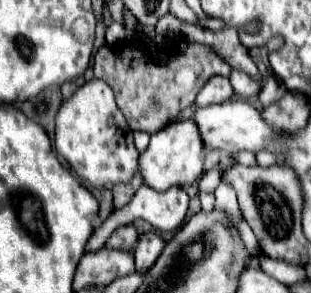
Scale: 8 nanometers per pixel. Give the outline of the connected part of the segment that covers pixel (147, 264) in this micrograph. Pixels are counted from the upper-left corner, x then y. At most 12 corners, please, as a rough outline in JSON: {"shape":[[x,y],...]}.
{"shape":[[158,234],[140,236],[134,248],[136,272],[148,272],[164,248]]}

